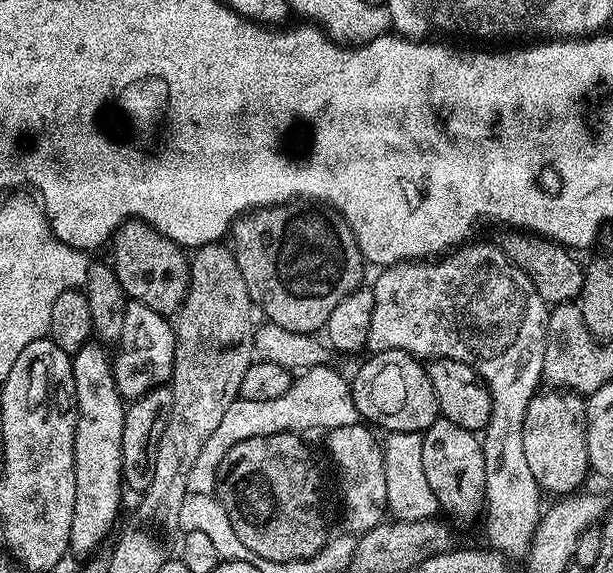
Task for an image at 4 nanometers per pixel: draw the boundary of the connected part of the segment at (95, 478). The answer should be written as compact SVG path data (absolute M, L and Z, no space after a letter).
M93 339L71 354L76 388L74 431L74 523L70 527L69 550L91 555L109 540L108 532L120 513L120 489L124 472L125 398L120 396L112 374L110 353Z

